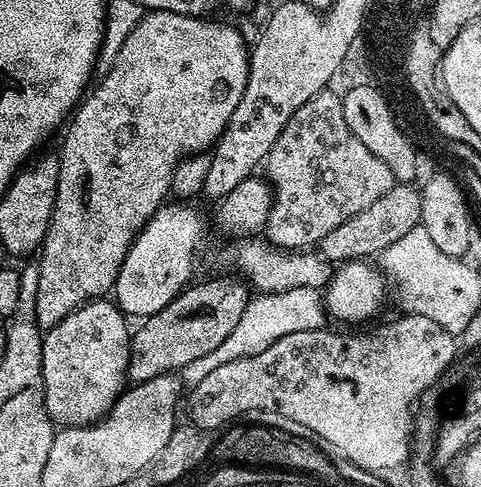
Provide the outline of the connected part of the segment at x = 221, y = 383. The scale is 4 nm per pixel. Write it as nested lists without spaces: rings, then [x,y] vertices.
[[[412,313],[398,316],[374,331],[361,331],[358,335],[340,335],[330,329],[287,333],[287,337],[279,337],[279,341],[263,349],[263,353],[255,353],[255,357],[227,361],[227,365],[221,365],[215,373],[203,377],[203,381],[192,384],[188,422],[204,431],[217,433],[240,420],[237,419],[240,415],[266,411],[269,415],[282,415],[286,424],[306,427],[301,429],[320,440],[326,448],[334,447],[347,462],[365,471],[404,468],[411,450],[414,403],[454,363],[459,355],[459,343],[443,325],[435,325],[431,317]]]

